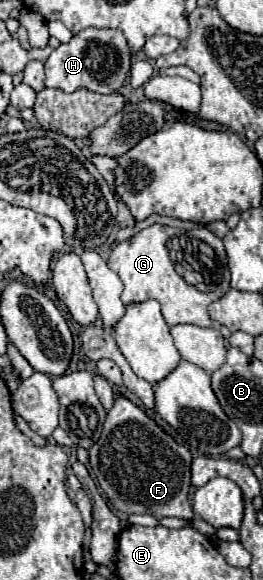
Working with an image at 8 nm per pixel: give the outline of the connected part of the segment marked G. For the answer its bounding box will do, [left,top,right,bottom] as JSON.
[109,225,219,327]

